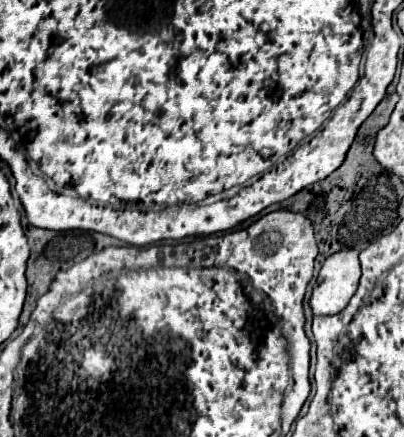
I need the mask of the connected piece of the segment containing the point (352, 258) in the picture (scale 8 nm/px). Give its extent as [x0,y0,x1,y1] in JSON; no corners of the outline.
[311,250,361,316]

